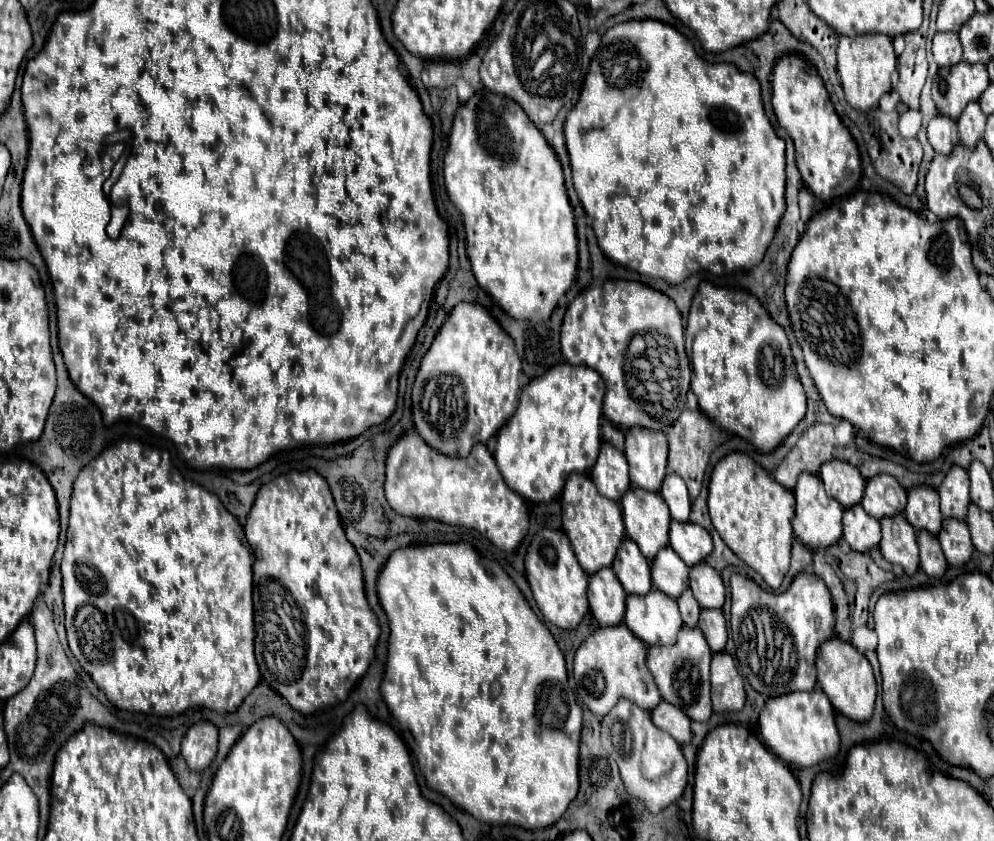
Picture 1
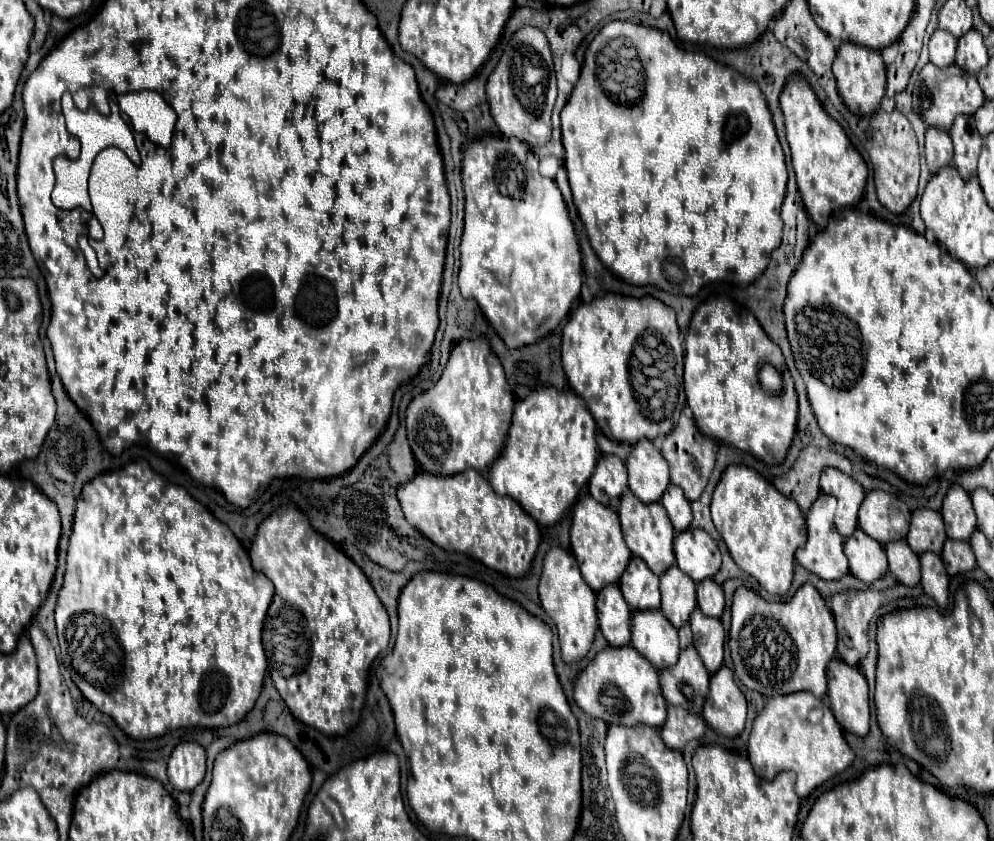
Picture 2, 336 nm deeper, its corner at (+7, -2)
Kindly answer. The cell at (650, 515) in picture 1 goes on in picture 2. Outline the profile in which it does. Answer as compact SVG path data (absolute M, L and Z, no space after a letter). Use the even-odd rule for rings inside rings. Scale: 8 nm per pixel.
M628 493L628 495L622 497L618 515L620 515L620 521L622 521L624 541L626 541L626 545L632 551L634 557L644 559L656 575L662 575L668 567L674 565L674 547L672 547L674 527L668 519L668 513L662 507L662 503L648 503L646 505L640 499L636 499L632 493Z

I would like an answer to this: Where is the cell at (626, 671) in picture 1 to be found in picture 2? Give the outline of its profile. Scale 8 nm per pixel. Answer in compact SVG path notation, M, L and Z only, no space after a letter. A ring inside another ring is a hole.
M630 645L606 647L600 651L578 675L574 685L574 699L578 707L590 717L626 727L648 725L660 729L668 709L668 703L660 691L658 669Z

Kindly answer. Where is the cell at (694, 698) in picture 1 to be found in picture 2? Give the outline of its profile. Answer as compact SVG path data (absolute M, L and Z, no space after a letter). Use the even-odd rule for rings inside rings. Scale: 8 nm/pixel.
M692 645L682 649L680 659L674 667L660 673L662 693L668 703L694 713L702 711L704 699L708 695L708 683L710 675L704 663L700 663L700 657L696 655L696 649Z

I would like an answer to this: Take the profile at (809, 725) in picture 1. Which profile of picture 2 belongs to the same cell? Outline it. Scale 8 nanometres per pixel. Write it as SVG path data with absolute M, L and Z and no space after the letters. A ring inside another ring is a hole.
M800 691L772 697L756 715L748 741L748 759L756 775L766 781L772 781L780 771L794 771L798 775L796 793L804 799L818 785L848 769L854 751L848 747L832 709L810 691Z

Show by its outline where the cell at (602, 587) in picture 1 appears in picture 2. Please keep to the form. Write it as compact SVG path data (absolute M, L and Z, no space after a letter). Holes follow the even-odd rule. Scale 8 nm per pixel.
M608 585L596 593L598 625L602 635L612 647L622 647L630 643L630 607L624 603L618 585Z

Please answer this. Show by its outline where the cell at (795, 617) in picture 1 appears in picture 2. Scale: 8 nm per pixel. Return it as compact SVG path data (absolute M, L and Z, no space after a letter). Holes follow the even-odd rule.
M804 583L788 603L770 603L746 587L738 587L732 603L730 649L734 673L754 691L766 697L812 691L824 697L826 667L836 655L836 625L822 595L810 583Z

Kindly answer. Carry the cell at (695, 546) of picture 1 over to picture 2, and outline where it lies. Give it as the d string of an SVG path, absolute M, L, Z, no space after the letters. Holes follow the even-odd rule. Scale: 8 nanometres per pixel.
M686 529L674 539L676 565L696 583L714 577L722 559L716 541L704 529Z

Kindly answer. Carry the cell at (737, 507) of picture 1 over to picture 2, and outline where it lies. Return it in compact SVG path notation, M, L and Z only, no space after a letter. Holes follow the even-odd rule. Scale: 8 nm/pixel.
M730 465L714 489L710 507L712 521L734 563L752 575L770 595L786 595L794 577L794 553L806 543L806 521L796 501L780 495L780 491L754 469Z

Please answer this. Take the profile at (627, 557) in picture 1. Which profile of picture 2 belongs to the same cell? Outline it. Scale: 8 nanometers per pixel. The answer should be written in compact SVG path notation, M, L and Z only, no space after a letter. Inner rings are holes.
M632 559L626 567L620 589L624 593L626 603L634 611L642 609L660 609L660 591L658 591L658 577L648 569L642 559Z

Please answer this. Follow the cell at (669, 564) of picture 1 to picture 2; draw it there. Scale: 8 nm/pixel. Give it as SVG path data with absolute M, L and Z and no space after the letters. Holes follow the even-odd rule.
M676 565L660 575L662 607L660 611L674 627L688 623L692 611L696 609L696 583L688 579Z

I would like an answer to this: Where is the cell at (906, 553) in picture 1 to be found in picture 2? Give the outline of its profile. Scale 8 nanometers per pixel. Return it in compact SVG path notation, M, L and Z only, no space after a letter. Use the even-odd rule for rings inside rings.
M892 541L886 543L886 555L890 563L890 573L908 587L914 587L920 583L920 559L918 555L908 547L906 541Z

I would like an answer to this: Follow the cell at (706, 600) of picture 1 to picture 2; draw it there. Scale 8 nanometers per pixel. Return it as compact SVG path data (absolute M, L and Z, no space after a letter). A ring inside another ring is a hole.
M706 579L704 583L698 583L698 607L704 611L704 615L710 617L720 617L726 603L724 603L724 593L718 583L712 579Z

